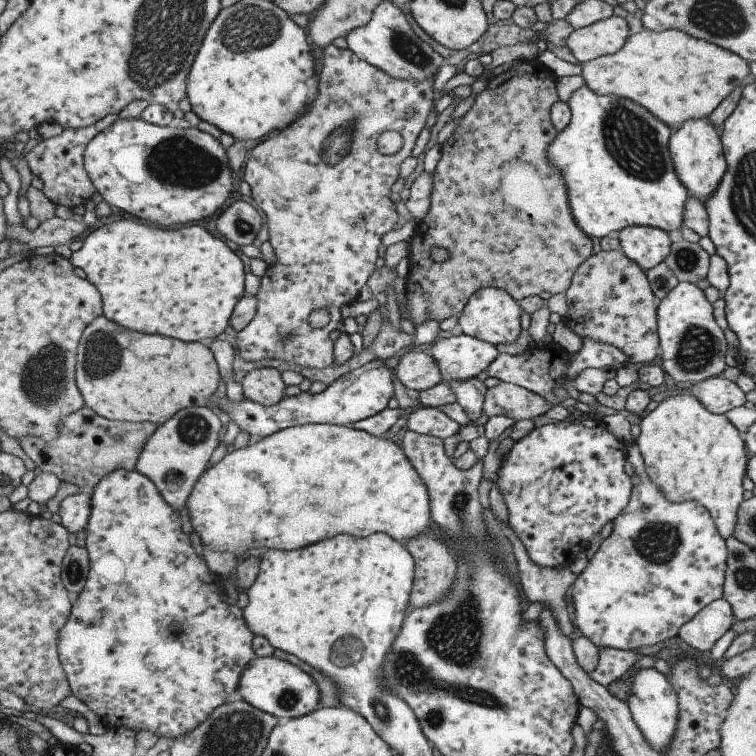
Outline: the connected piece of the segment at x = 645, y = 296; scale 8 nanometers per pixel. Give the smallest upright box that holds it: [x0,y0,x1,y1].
[561,251,659,364]

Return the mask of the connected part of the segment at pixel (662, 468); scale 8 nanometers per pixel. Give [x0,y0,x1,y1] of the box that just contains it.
[634,393,749,540]

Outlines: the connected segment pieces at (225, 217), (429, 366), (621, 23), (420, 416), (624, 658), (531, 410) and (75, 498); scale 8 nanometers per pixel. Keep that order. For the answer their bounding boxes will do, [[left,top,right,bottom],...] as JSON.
[[216,201,261,247],[394,352,442,392],[565,15,629,64],[405,407,460,440],[588,646,642,688],[481,381,553,421],[58,490,91,534]]

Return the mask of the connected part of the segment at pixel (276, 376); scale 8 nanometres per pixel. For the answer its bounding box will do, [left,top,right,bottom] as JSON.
[240,368,285,406]

